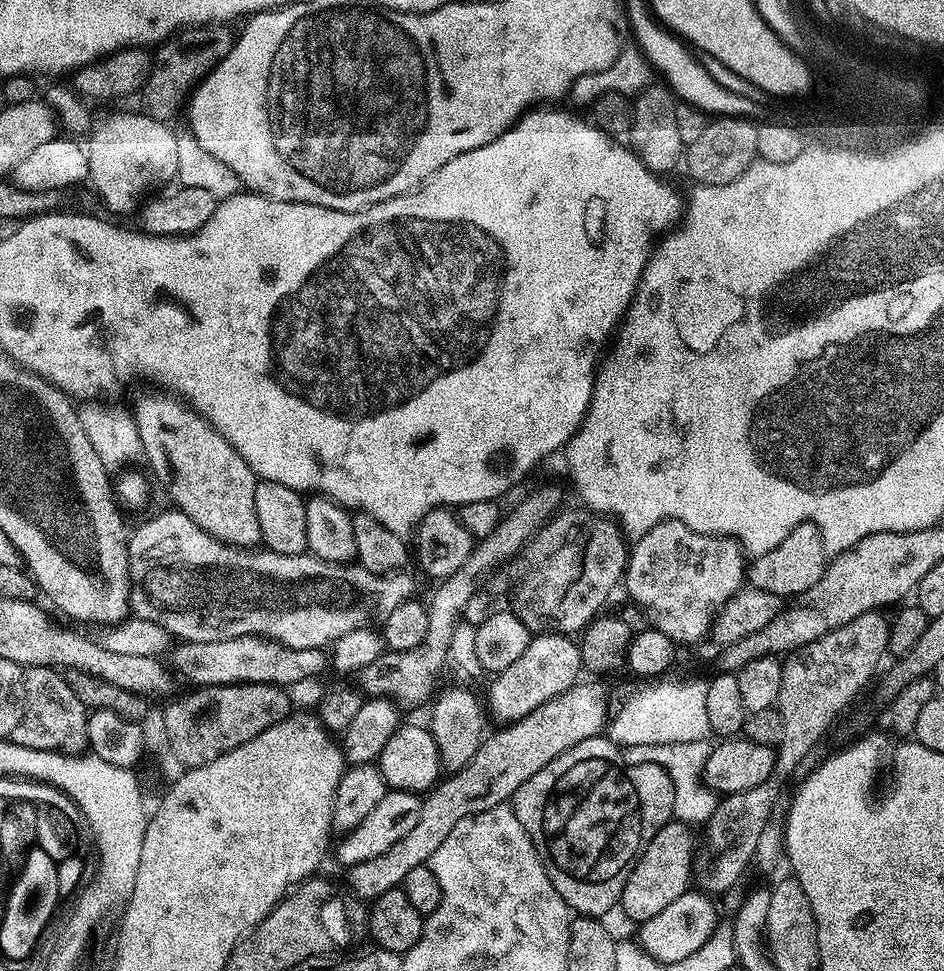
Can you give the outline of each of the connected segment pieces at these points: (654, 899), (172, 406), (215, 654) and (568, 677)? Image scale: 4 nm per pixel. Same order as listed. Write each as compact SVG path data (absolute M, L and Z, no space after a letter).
M671 822L662 826L652 838L643 845L642 851L631 865L626 884L622 890L619 911L624 911L635 922L643 922L654 918L670 902L689 891L690 881L694 873L694 840L689 825Z
M164 391L144 392L134 403L142 456L148 459L157 482L168 491L169 498L176 503L173 505L211 536L245 550L259 545L258 510L254 510L258 478L254 470L187 399Z
M243 636L234 640L223 640L222 642L198 642L190 644L180 642L175 645L177 648L172 652L172 668L184 680L189 680L189 685L209 688L215 684L300 684L303 680L308 680L311 676L319 674L326 668L326 656L321 649L307 648L298 650L297 648L285 648L275 641L266 641L254 636Z
M536 634L526 646L522 658L495 673L492 680L492 704L501 716L501 721L521 720L530 710L538 710L550 698L558 698L581 679L580 645L568 634Z

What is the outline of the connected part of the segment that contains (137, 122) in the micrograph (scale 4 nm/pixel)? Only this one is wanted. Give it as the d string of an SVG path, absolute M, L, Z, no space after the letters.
M129 112L116 114L93 127L86 142L89 181L94 184L108 211L114 214L128 214L135 209L137 211L141 202L147 197L146 192L150 186L166 184L177 177L177 133L168 127L170 126L165 121Z

